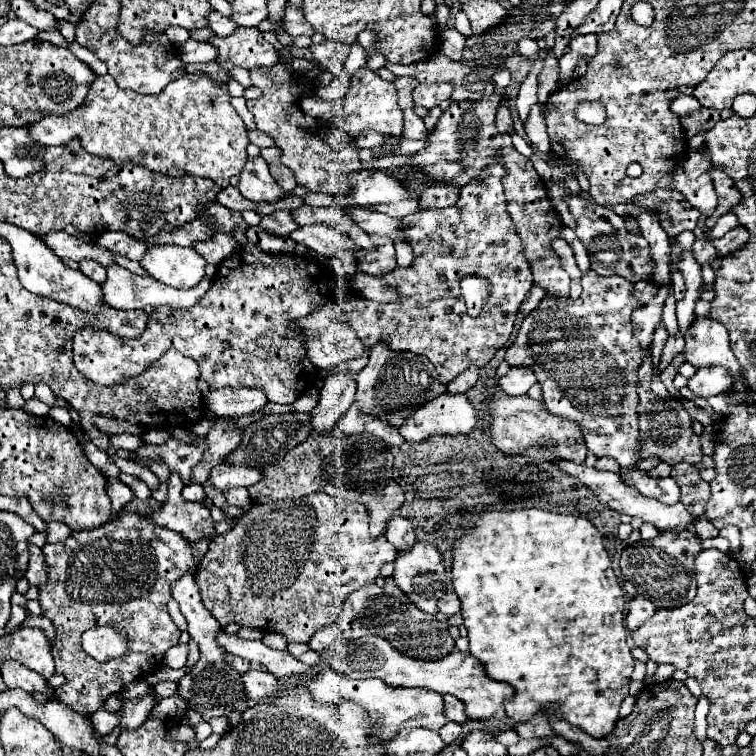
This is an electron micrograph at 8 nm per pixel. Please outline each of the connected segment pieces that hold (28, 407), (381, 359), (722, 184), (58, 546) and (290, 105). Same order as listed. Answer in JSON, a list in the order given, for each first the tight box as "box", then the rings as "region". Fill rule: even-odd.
[{"box":[23,397,53,417],"region":[[[31,397],[29,401],[25,401],[25,403],[23,403],[23,411],[27,411],[29,415],[37,415],[37,417],[47,415],[51,407],[53,407],[53,405],[47,405],[47,403],[39,401],[37,397]]]},{"box":[357,343,445,427],"region":[[[377,343],[371,347],[369,363],[357,375],[357,401],[361,403],[363,411],[375,415],[391,425],[399,427],[407,415],[413,415],[423,403],[439,397],[445,391],[445,385],[439,383],[435,375],[435,367],[429,363],[427,357],[413,355],[409,351],[393,351],[387,343]]]},{"box":[705,169,741,227],"region":[[[709,169],[709,177],[711,177],[711,181],[713,181],[713,187],[715,187],[715,191],[717,191],[717,197],[719,197],[717,209],[715,209],[713,215],[707,217],[707,221],[705,221],[707,227],[713,227],[715,221],[717,221],[721,215],[729,213],[731,207],[735,207],[735,203],[739,203],[741,195],[739,195],[739,191],[735,189],[735,183],[731,183],[731,177],[727,177],[721,169]]]},{"box":[39,511,197,715],"region":[[[133,511],[117,515],[111,523],[105,523],[105,527],[91,531],[75,531],[61,543],[43,545],[41,551],[45,555],[47,581],[39,585],[39,605],[43,615],[51,619],[55,627],[51,655],[55,661],[55,673],[65,677],[65,685],[61,685],[55,691],[59,701],[75,707],[75,711],[83,715],[93,715],[97,709],[105,705],[109,695],[119,693],[127,683],[145,677],[155,665],[163,663],[167,649],[177,645],[181,635],[181,631],[167,613],[167,601],[171,599],[171,583],[179,579],[179,575],[183,575],[187,569],[193,573],[197,571],[197,561],[193,557],[191,547],[193,545],[189,545],[187,539],[183,539],[175,531],[159,527],[147,515],[139,515]],[[97,625],[111,625],[119,629],[119,633],[123,633],[129,639],[131,653],[107,662],[91,659],[81,649],[79,637],[85,629]]]},{"box":[247,69,403,193],"region":[[[253,69],[251,79],[253,85],[263,91],[259,99],[247,101],[247,107],[255,117],[257,129],[267,133],[275,141],[275,145],[283,151],[283,165],[287,165],[295,173],[297,185],[307,187],[311,193],[345,193],[349,187],[347,173],[361,169],[359,149],[355,147],[355,143],[335,153],[335,149],[323,141],[323,129],[341,129],[351,135],[359,135],[363,129],[375,129],[385,137],[401,137],[403,113],[399,111],[395,85],[383,81],[371,69],[359,69],[353,73],[351,87],[341,99],[341,105],[339,101],[319,101],[315,89],[307,83],[305,77],[295,77],[289,83],[275,85],[261,69]]]}]

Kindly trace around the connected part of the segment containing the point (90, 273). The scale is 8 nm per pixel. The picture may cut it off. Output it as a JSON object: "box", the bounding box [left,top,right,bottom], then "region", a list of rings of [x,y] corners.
{"box":[79,259,105,283],"region":[[[91,259],[81,261],[81,263],[79,263],[79,271],[81,271],[85,277],[93,279],[95,283],[103,283],[103,279],[105,279],[105,267],[101,267],[99,263],[95,263],[95,261],[91,261]]]}

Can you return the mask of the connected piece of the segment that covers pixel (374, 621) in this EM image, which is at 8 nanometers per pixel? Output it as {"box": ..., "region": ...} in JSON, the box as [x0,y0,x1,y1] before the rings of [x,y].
{"box":[337,581,455,661],"region":[[[387,581],[385,585],[367,585],[353,591],[345,601],[337,623],[341,625],[343,639],[347,639],[347,635],[357,639],[377,633],[379,637],[385,637],[397,651],[423,661],[443,659],[455,649],[455,639],[449,635],[447,623],[441,623],[433,615],[423,613],[393,581]]]}

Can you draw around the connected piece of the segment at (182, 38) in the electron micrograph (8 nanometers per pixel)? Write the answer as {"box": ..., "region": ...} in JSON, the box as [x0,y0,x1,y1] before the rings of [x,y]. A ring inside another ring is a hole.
{"box":[166,26,190,46],"region":[[[173,26],[166,30],[168,39],[176,46],[181,46],[190,39],[189,31],[183,27]]]}

